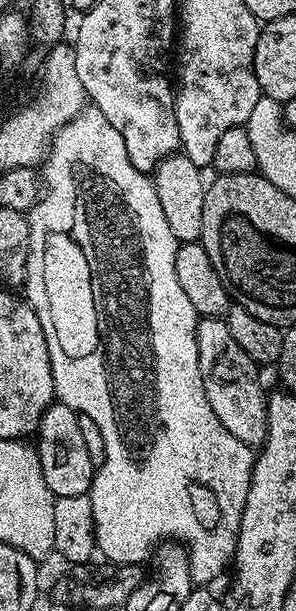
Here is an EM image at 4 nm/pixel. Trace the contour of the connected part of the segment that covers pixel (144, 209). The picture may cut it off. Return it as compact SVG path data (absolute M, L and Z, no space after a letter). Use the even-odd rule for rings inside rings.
M88 107L83 112L77 114L76 117L70 119L68 125L64 125L56 130L56 134L51 140L50 152L42 162L42 196L28 210L26 216L28 219L28 271L24 279L23 288L25 290L28 289L28 293L26 292L26 300L31 305L32 310L38 315L38 323L42 323L42 331L48 344L54 387L58 390L59 404L70 407L76 414L83 415L85 418L88 416L92 420L93 427L100 432L100 441L104 444L104 462L101 465L99 462L98 468L94 473L94 476L100 481L100 533L96 536L95 548L98 550L99 556L104 556L101 558L105 562L114 565L118 563L134 563L135 565L139 565L147 562L151 558L156 546L163 545L165 541L174 541L183 545L190 554L193 582L200 587L211 586L213 584L211 581L224 568L227 570L233 564L236 555L236 540L240 534L240 520L242 519L242 511L246 507L246 495L250 491L254 449L253 446L234 439L234 435L230 435L230 431L226 431L226 427L222 427L218 415L214 415L214 411L210 408L210 399L206 399L206 391L202 387L202 375L198 371L198 339L196 338L198 315L194 311L194 303L190 303L190 298L182 292L182 287L178 283L178 273L174 271L174 259L176 258L178 243L174 239L174 234L170 231L170 226L166 224L166 215L162 212L162 203L158 203L156 182L149 174L139 173L134 167L134 163L130 163L130 155L126 155L126 143L122 143L122 135L118 135L118 130L106 120L106 115L102 115L102 111L98 111L94 107Z

